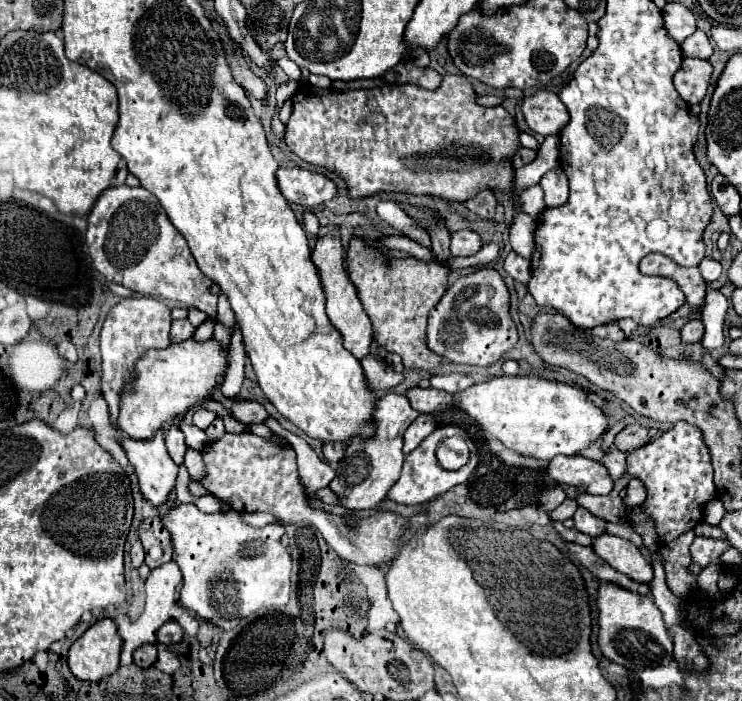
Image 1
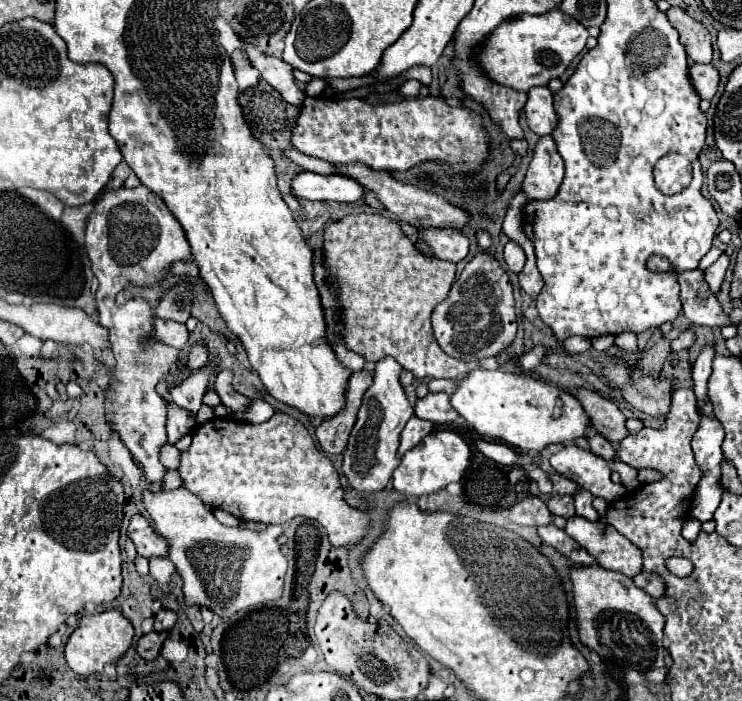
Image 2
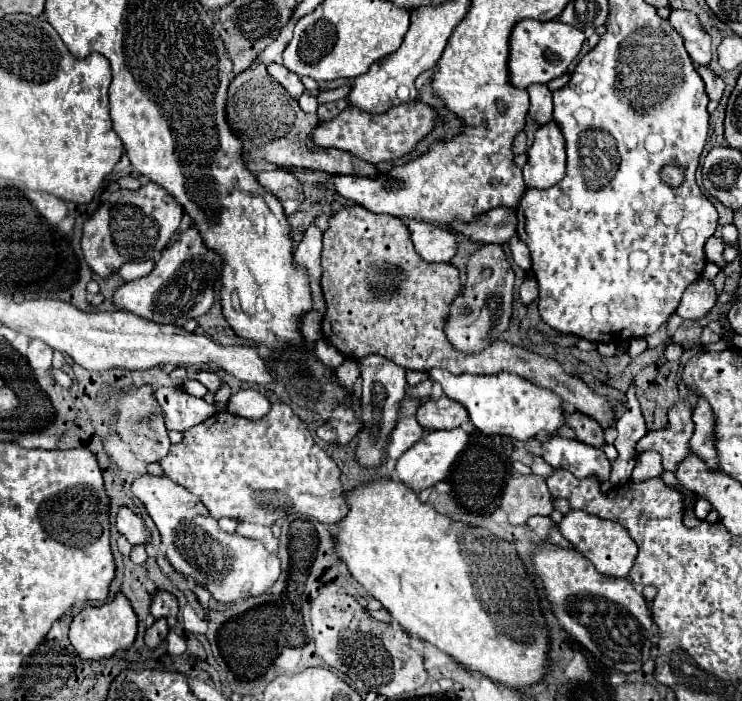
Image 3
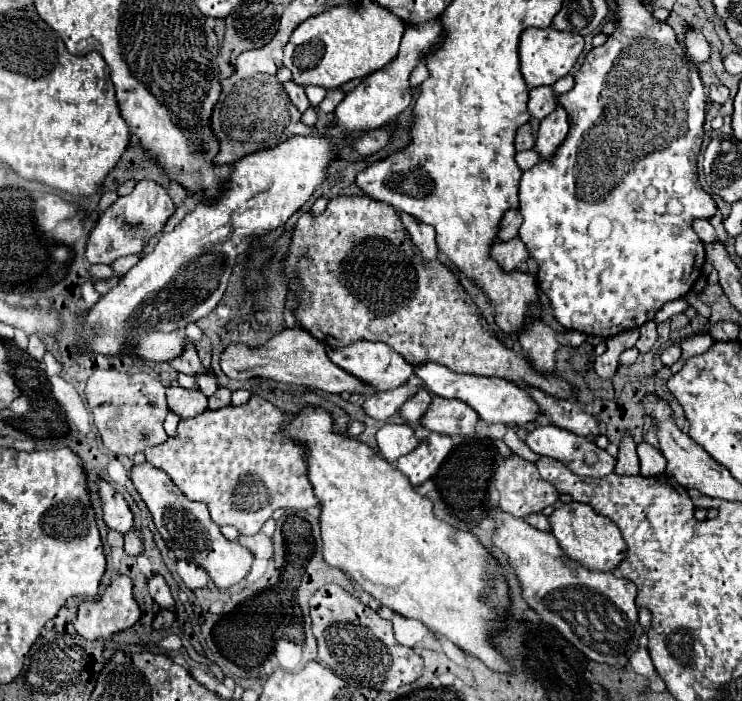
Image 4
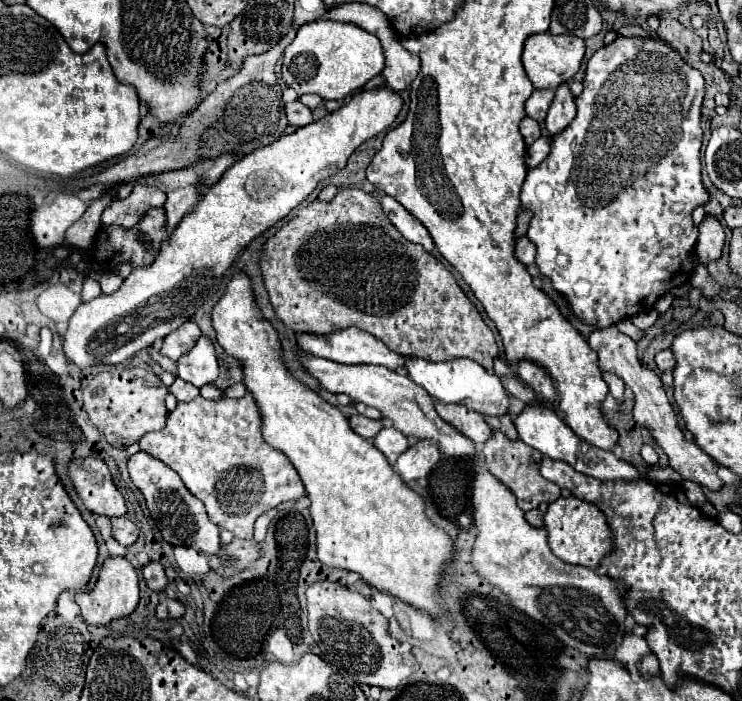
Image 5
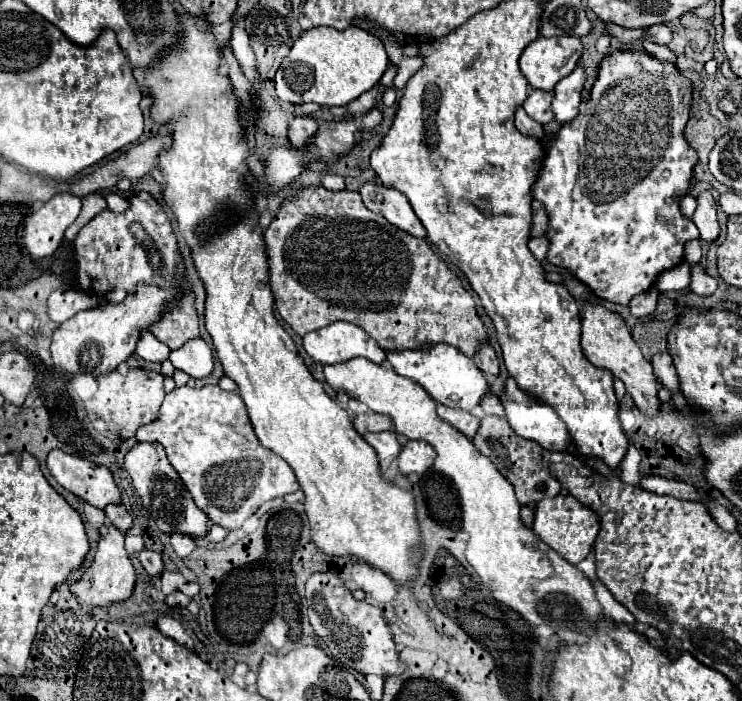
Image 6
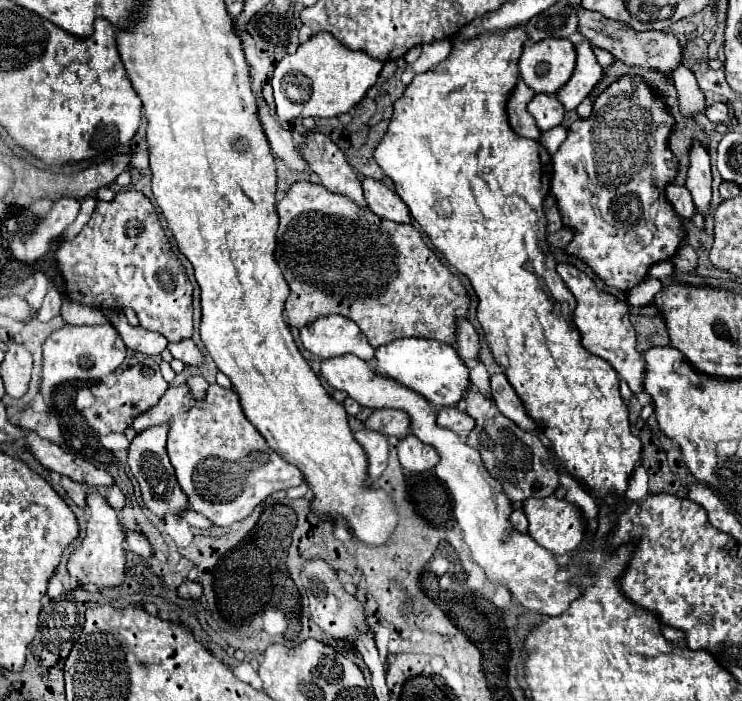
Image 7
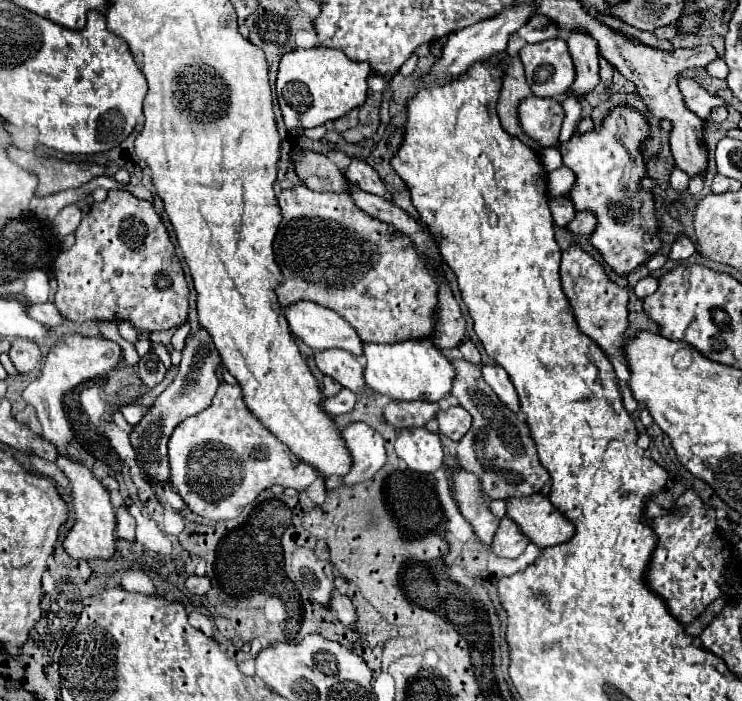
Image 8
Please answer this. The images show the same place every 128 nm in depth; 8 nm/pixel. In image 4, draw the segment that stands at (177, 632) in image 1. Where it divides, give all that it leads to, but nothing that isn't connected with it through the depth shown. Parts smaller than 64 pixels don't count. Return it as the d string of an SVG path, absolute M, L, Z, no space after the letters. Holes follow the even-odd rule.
M152 576L148 580L148 592L162 610L170 610L174 606L174 598L172 598L172 594L168 590L168 584L164 582L162 576Z

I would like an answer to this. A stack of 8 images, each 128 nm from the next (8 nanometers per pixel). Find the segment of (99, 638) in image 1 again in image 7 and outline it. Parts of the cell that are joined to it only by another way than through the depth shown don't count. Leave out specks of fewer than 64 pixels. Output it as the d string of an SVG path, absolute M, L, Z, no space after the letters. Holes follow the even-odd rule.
M92 492L86 498L88 504L88 524L86 524L86 538L82 540L80 550L76 550L70 556L68 562L68 572L70 576L76 576L76 580L86 586L86 584L94 584L96 588L114 588L124 584L126 580L126 550L124 550L124 540L126 534L122 530L122 526L118 524L116 512L110 508L110 504L106 502L106 498L100 492Z

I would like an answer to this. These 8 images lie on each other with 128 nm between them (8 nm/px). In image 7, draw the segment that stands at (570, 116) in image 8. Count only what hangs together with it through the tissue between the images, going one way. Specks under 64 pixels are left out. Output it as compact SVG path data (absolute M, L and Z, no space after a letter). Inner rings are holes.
M562 126L552 128L550 132L542 132L542 136L540 136L540 144L542 144L550 154L554 154L564 140L566 140L566 128L562 128Z

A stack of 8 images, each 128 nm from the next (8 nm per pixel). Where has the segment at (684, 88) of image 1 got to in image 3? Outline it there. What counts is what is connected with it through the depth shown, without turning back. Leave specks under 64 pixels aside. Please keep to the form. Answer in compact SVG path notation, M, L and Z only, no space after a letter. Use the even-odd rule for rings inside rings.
M698 66L696 68L700 78L704 80L706 84L706 94L710 100L720 100L722 98L722 92L724 92L724 80L720 76L716 76L712 70L708 70L706 66Z

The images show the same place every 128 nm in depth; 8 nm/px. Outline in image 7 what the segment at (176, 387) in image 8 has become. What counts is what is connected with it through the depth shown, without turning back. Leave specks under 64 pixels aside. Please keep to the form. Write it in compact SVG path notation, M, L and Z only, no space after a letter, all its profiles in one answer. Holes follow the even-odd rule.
M192 376L188 378L188 386L192 388L192 394L196 398L202 398L206 394L206 388L208 388L208 382L202 378L202 376ZM154 426L154 428L148 428L144 432L140 432L132 442L130 442L130 450L128 450L128 466L134 474L134 478L138 480L140 484L140 492L142 492L142 500L146 504L146 508L150 512L154 512L158 518L166 518L168 514L174 514L174 516L180 516L184 510L188 510L188 500L186 500L186 494L182 492L180 484L176 482L176 476L174 476L174 468L168 460L168 454L166 454L166 434L168 434L168 428L166 426Z

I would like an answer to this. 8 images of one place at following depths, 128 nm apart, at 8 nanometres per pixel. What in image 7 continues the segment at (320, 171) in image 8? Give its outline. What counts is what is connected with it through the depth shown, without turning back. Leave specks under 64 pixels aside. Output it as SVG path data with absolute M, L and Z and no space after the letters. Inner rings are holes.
M256 92L256 98L258 98L258 116L260 116L260 122L264 126L264 134L266 134L266 140L270 144L272 152L276 156L280 156L292 170L306 170L308 164L300 156L298 144L294 142L290 132L284 130L284 126L272 118L270 108L268 108L266 100L262 98L262 92Z

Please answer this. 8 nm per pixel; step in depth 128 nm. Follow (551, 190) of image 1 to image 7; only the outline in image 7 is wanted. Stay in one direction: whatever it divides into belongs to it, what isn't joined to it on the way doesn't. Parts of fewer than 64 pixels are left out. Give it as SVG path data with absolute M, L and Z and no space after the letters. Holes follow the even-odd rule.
M588 42L576 46L578 60L576 60L576 70L572 78L564 84L564 88L558 90L558 100L564 104L564 110L576 110L576 106L592 92L592 88L598 84L602 78L602 66L598 64L592 46Z

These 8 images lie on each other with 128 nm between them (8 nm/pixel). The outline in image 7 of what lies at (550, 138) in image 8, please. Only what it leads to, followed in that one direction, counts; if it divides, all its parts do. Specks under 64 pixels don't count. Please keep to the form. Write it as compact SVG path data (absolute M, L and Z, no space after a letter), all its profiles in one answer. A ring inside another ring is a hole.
M536 94L528 104L528 112L534 116L542 132L558 126L564 118L564 106L554 94Z

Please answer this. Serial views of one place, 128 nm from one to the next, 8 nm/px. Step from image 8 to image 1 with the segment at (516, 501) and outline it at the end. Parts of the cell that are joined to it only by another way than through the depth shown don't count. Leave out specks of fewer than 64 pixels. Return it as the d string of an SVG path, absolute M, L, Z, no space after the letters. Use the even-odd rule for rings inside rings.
M602 534L594 538L592 548L602 560L606 560L614 570L626 574L628 578L642 584L652 582L654 572L650 562L640 554L640 550L630 540L624 540L612 534Z

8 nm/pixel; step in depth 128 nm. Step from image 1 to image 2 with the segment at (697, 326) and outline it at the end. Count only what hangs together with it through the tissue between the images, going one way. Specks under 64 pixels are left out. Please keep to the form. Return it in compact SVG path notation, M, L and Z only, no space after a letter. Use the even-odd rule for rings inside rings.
M684 330L676 340L672 340L672 350L678 352L684 348L690 348L694 342L696 342L696 334L692 330Z

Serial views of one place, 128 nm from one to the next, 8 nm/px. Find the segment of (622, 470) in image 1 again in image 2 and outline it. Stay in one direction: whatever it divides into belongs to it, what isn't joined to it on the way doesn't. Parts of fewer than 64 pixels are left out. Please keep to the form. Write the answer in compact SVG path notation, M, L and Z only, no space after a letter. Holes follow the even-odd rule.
M600 434L588 438L588 442L590 442L592 452L594 452L596 456L600 456L600 458L604 458L604 460L608 460L608 462L616 460L616 450L614 450L614 446L612 446L606 438L602 438Z

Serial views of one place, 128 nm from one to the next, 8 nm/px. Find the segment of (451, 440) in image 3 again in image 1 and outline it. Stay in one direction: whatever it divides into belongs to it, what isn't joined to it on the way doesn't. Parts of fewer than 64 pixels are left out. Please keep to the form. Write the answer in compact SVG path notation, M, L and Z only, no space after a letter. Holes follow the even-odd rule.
M442 426L442 428L434 430L426 440L422 440L422 444L420 444L414 452L410 452L410 454L404 458L402 476L400 476L400 480L390 488L390 492L388 492L386 498L392 500L392 502L396 502L396 504L404 504L404 506L416 506L416 504L430 502L430 500L434 500L436 496L448 492L450 488L454 488L454 486L458 486L458 484L466 482L466 480L474 474L476 466L478 466L478 448L476 448L476 444L470 440L470 436L466 434L466 430L460 428L460 426ZM454 434L460 434L462 438L466 438L466 442L468 442L468 446L470 446L470 462L468 462L464 468L456 470L456 472L448 472L448 470L444 470L444 468L438 464L434 452L436 452L438 444L440 444L444 438L454 436Z

